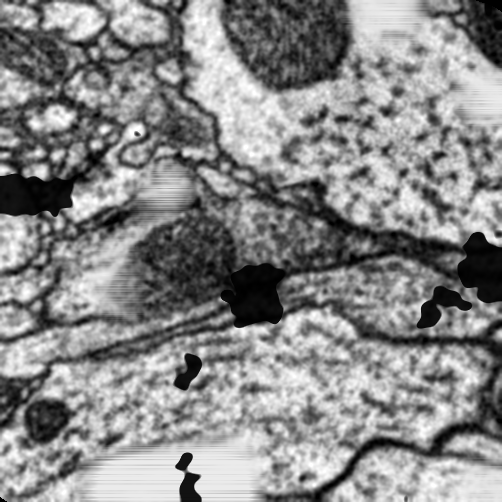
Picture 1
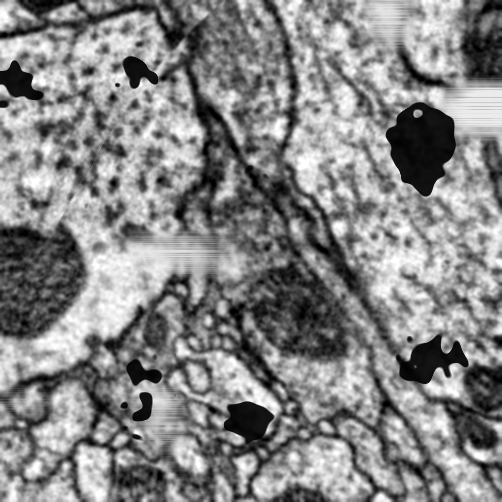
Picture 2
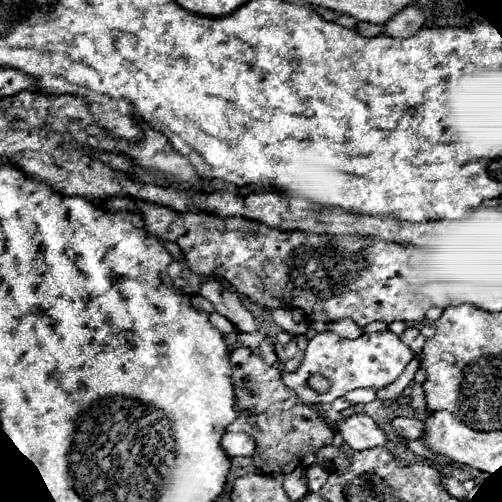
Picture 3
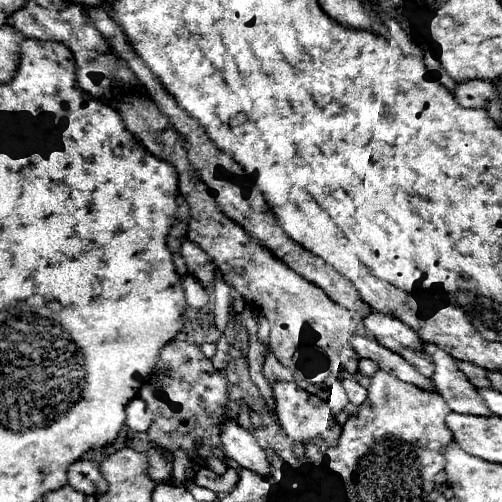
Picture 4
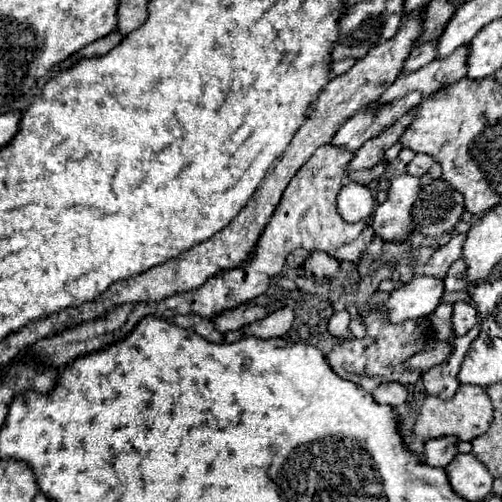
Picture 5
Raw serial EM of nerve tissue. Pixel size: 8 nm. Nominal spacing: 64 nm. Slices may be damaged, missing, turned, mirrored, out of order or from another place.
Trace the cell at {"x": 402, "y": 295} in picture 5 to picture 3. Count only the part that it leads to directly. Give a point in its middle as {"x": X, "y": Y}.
{"x": 361, "y": 433}

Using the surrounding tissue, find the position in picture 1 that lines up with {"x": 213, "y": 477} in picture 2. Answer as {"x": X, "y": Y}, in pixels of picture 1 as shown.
{"x": 35, "y": 134}

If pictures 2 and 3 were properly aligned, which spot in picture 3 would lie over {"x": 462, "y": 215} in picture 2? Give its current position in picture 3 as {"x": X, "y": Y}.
{"x": 358, "y": 75}

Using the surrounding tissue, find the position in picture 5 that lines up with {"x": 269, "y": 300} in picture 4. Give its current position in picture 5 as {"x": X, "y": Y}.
{"x": 294, "y": 241}

